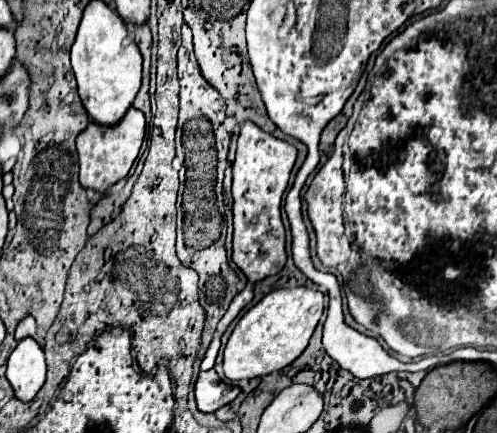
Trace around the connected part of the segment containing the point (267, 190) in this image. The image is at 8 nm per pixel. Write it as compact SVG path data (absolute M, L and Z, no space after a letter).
M245 123L237 141L232 167L233 263L245 273L249 285L275 275L285 265L285 227L281 223L281 199L289 183L297 149L287 141L261 131L255 123Z

